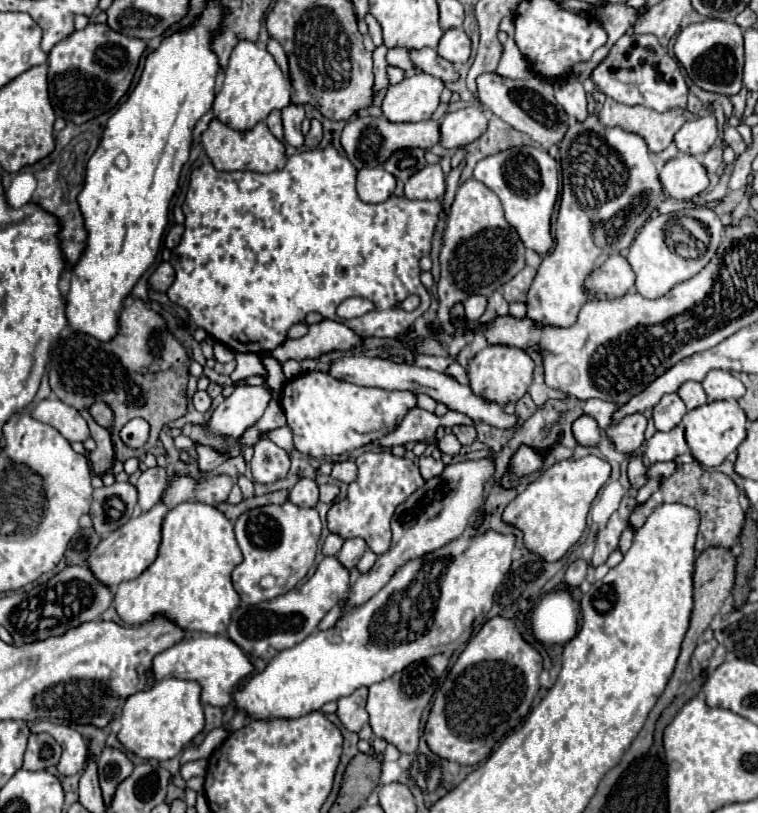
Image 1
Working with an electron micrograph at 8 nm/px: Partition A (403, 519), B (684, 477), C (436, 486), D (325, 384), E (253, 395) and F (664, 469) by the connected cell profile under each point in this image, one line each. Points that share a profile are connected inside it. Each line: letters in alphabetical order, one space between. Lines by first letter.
A C
B
D
E
F

